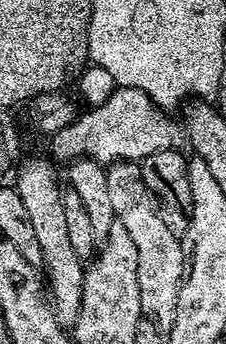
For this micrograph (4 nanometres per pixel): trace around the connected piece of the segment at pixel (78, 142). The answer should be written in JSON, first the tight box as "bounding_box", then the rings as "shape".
{"bounding_box":[50,86,190,166],"shape":[[[117,86],[104,103],[86,110],[85,114],[80,113],[75,121],[52,135],[50,155],[56,161],[86,158],[109,166],[121,160],[141,162],[151,154],[166,150],[183,152],[190,147],[186,127],[136,87]]]}

